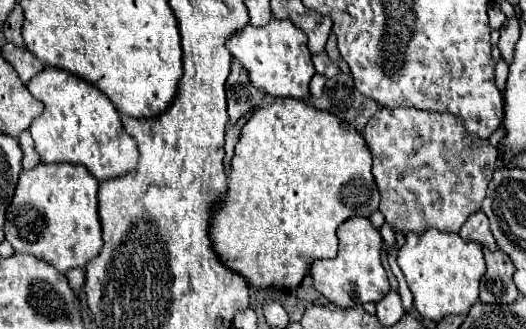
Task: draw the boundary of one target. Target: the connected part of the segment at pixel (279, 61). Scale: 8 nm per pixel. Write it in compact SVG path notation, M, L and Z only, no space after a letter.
M270 19L264 27L252 27L248 23L226 41L226 49L246 67L254 87L260 87L274 97L308 97L308 83L316 73L312 55L306 47L306 35L294 23L288 23L288 19Z

